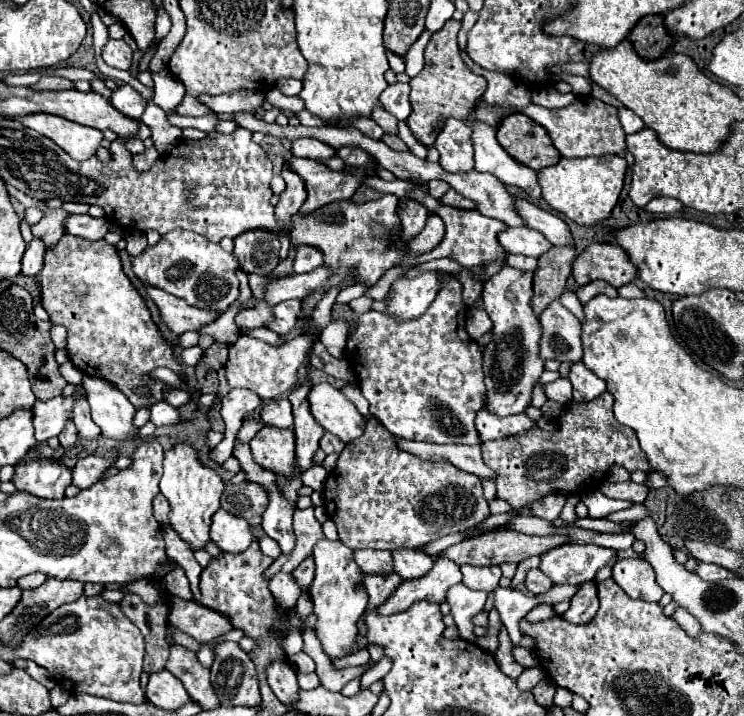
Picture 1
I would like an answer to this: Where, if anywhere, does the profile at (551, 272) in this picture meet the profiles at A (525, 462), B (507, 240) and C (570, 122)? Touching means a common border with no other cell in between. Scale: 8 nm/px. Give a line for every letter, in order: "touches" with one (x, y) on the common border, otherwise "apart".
A: apart
B: touches (544, 251)
C: apart

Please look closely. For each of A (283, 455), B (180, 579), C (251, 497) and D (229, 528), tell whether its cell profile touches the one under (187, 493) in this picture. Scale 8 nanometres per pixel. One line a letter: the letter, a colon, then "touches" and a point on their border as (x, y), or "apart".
A: apart
B: apart
C: touches (221, 495)
D: touches (210, 523)

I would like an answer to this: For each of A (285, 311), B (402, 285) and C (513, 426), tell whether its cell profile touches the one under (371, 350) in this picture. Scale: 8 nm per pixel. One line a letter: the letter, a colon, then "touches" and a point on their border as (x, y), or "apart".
A: apart
B: touches (424, 311)
C: touches (475, 426)

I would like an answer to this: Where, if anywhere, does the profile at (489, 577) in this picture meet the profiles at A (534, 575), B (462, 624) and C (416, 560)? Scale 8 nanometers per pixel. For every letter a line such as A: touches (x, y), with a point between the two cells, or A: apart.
A: apart
B: touches (474, 589)
C: apart

